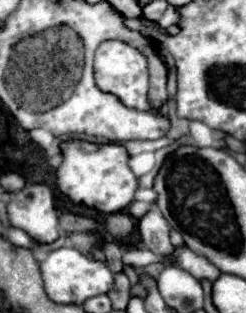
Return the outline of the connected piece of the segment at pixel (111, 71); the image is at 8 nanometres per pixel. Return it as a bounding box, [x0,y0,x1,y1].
[95,41,149,111]

